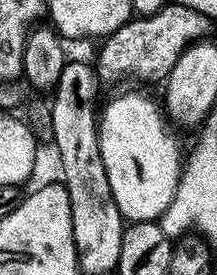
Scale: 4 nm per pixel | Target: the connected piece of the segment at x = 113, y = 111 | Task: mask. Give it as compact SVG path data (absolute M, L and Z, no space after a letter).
M125 92L99 112L97 130L111 194L124 219L160 221L181 181L183 152L163 111L145 92Z

